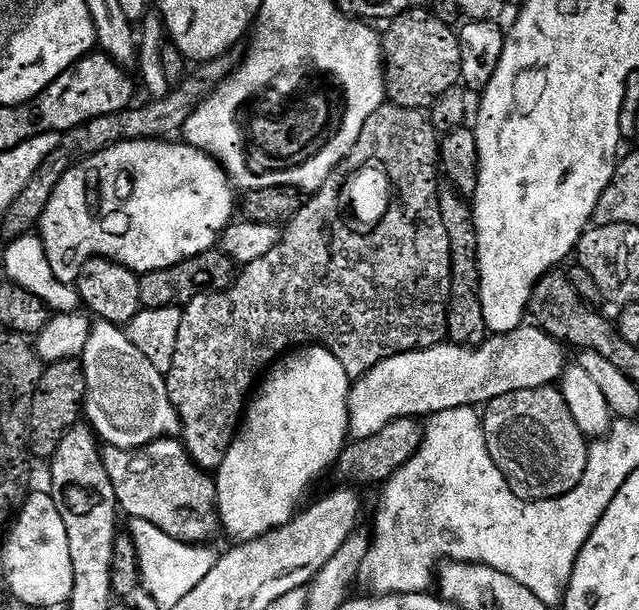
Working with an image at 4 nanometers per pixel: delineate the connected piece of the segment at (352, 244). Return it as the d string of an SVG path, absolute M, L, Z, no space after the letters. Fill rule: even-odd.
M383 103L368 118L358 139L358 144L344 161L345 168L349 175L349 183L362 189L356 190L360 192L342 192L341 171L335 170L326 184L305 201L300 214L296 214L296 218L285 225L278 245L272 250L268 250L268 254L264 254L264 258L256 258L256 262L245 265L237 273L234 283L225 292L207 292L197 296L192 303L185 305L180 326L180 338L176 342L176 354L169 372L165 373L165 378L168 394L172 398L172 406L176 406L178 416L182 420L183 429L180 439L186 445L187 454L203 470L216 470L224 462L232 442L240 431L240 421L243 419L248 401L251 399L260 377L267 371L268 366L273 365L279 357L289 353L295 346L321 346L328 349L332 354L336 354L336 358L340 358L347 374L351 378L357 378L365 372L371 372L375 366L388 358L399 356L405 352L417 352L420 348L430 348L447 339L446 311L450 305L452 254L448 242L448 230L444 228L444 218L440 216L440 202L438 201L440 185L437 184L438 178L440 180L440 132L434 127L433 120L425 111L417 108L401 108L398 104ZM377 180L383 180L387 184L387 188L378 188L375 192L370 193L364 192L374 186ZM374 204L376 207L382 208L382 216L375 218L374 228L366 228L365 220L370 220L374 216ZM346 219L350 219L350 221L347 222L346 228L342 228L342 220Z

